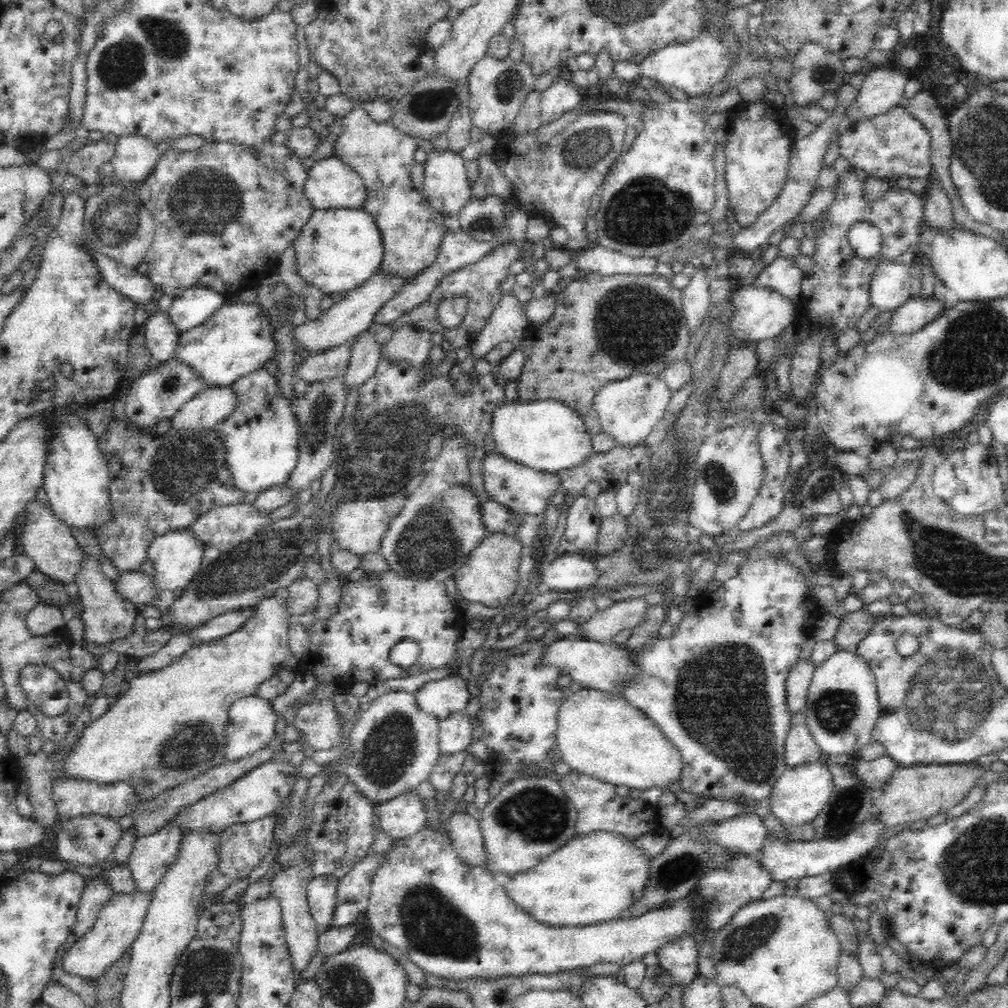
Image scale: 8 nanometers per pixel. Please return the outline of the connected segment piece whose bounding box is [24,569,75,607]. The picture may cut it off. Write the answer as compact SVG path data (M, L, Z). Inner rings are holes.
M34 569L24 582L28 583L38 593L40 601L47 605L62 607L75 602L74 596L68 594L64 581L50 578L40 570Z

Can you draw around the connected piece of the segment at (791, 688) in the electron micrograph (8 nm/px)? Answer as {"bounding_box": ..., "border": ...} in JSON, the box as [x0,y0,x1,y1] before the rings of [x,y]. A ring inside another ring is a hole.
{"bounding_box":[784,660,813,718],"border":[[[800,660],[787,674],[784,686],[784,705],[786,705],[786,713],[794,718],[804,708],[804,698],[806,698],[813,667],[807,660]]]}

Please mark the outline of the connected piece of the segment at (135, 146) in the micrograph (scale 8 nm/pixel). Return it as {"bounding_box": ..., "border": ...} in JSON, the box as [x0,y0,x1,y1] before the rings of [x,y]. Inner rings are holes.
{"bounding_box":[110,132,160,180],"border":[[[139,132],[118,134],[110,158],[114,172],[123,180],[142,180],[156,164],[160,152],[148,136]]]}

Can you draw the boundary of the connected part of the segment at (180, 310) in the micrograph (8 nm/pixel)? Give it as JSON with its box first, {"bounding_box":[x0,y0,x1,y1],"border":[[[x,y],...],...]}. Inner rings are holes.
{"bounding_box":[167,288,223,333],"border":[[[192,288],[174,297],[167,316],[180,333],[205,322],[223,304],[222,295],[205,288]]]}

